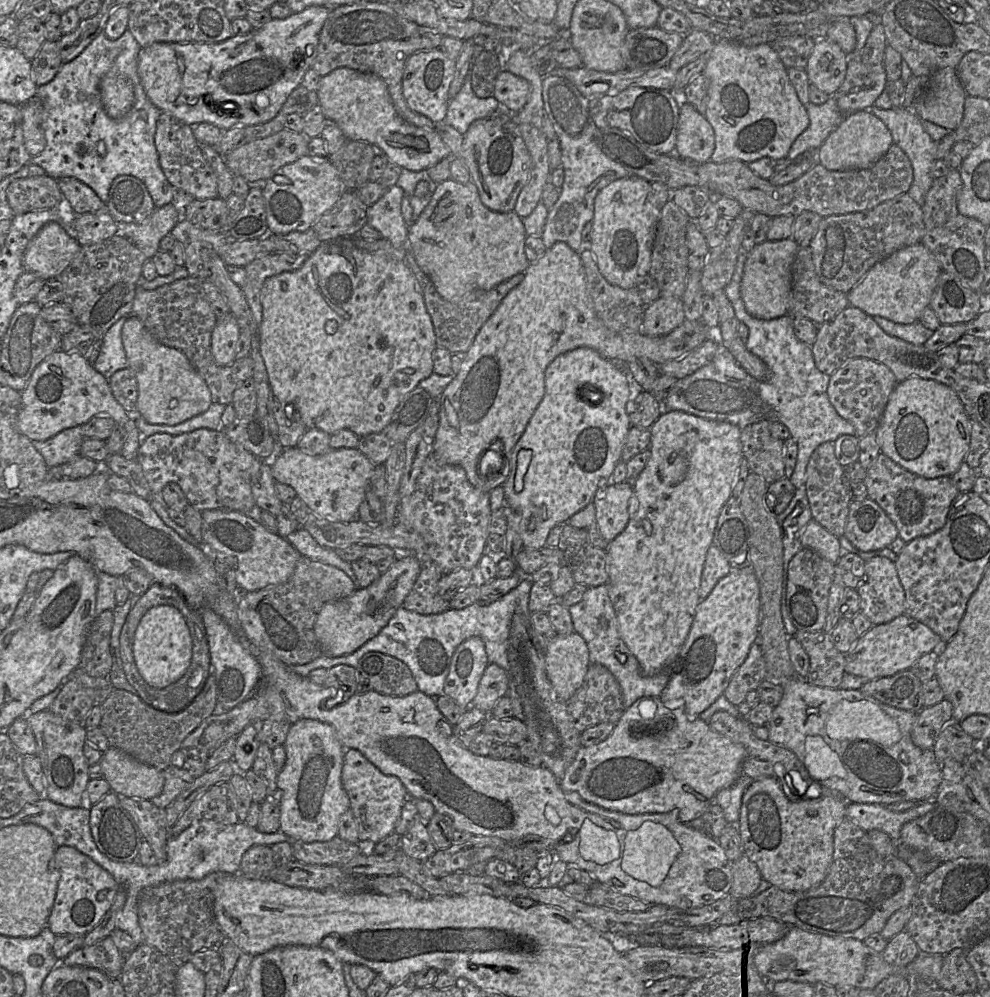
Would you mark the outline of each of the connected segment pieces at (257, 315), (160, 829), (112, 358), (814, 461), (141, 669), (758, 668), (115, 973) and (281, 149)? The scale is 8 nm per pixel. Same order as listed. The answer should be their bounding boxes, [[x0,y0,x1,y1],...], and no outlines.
[[241,253,309,340],[117,795,168,863],[93,316,129,380],[806,442,852,537],[132,605,192,689],[724,642,765,706],[60,936,125,980],[224,128,308,189]]

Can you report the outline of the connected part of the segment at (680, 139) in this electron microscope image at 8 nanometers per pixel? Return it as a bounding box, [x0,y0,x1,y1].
[675,102,715,163]

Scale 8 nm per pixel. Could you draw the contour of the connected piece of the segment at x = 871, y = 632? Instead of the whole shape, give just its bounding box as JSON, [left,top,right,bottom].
[844,613,941,681]

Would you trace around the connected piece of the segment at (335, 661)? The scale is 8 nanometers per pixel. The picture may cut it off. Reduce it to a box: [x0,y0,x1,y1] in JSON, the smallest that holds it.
[289,574,533,697]

